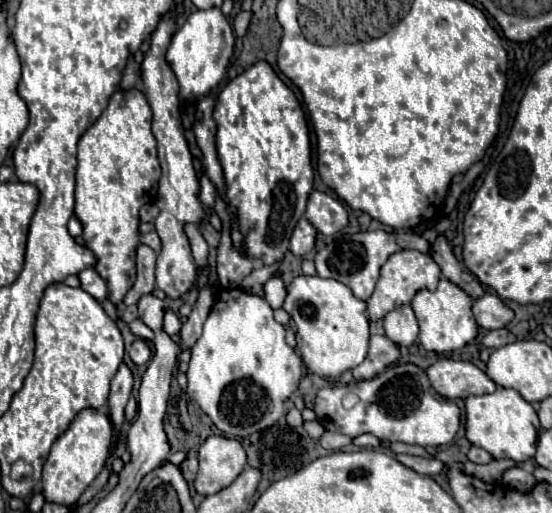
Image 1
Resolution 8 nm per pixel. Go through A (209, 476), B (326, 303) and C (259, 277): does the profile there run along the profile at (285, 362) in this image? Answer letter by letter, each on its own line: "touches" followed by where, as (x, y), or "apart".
A: touches (227, 436)
B: touches (301, 358)
C: touches (253, 293)

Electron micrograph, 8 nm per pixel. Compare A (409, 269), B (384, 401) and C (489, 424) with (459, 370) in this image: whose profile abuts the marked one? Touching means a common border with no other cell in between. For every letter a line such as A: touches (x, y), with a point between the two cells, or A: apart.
A: apart
B: touches (435, 390)
C: touches (482, 394)

